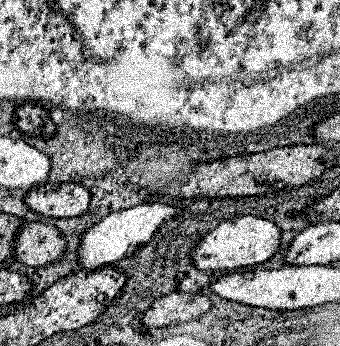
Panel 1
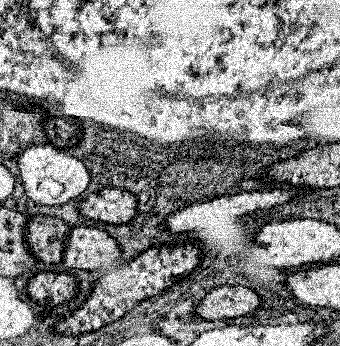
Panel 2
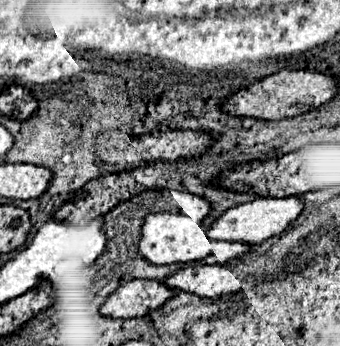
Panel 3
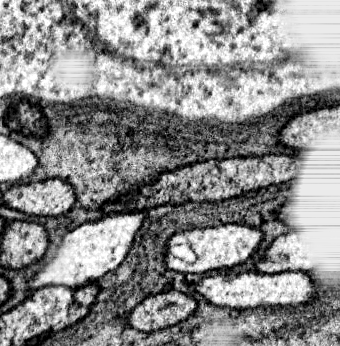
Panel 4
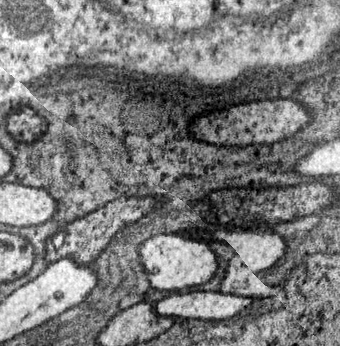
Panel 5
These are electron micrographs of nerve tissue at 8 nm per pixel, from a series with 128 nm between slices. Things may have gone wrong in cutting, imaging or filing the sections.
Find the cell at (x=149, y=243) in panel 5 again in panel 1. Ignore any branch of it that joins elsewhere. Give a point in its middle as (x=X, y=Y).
(x=242, y=242)

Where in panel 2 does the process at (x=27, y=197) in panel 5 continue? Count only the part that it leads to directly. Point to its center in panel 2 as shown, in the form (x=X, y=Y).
(x=113, y=206)

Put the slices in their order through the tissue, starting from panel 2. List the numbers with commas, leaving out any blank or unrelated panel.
2, 1, 4, 3, 5

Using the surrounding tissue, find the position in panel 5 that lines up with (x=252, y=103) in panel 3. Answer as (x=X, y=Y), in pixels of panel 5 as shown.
(x=259, y=129)

